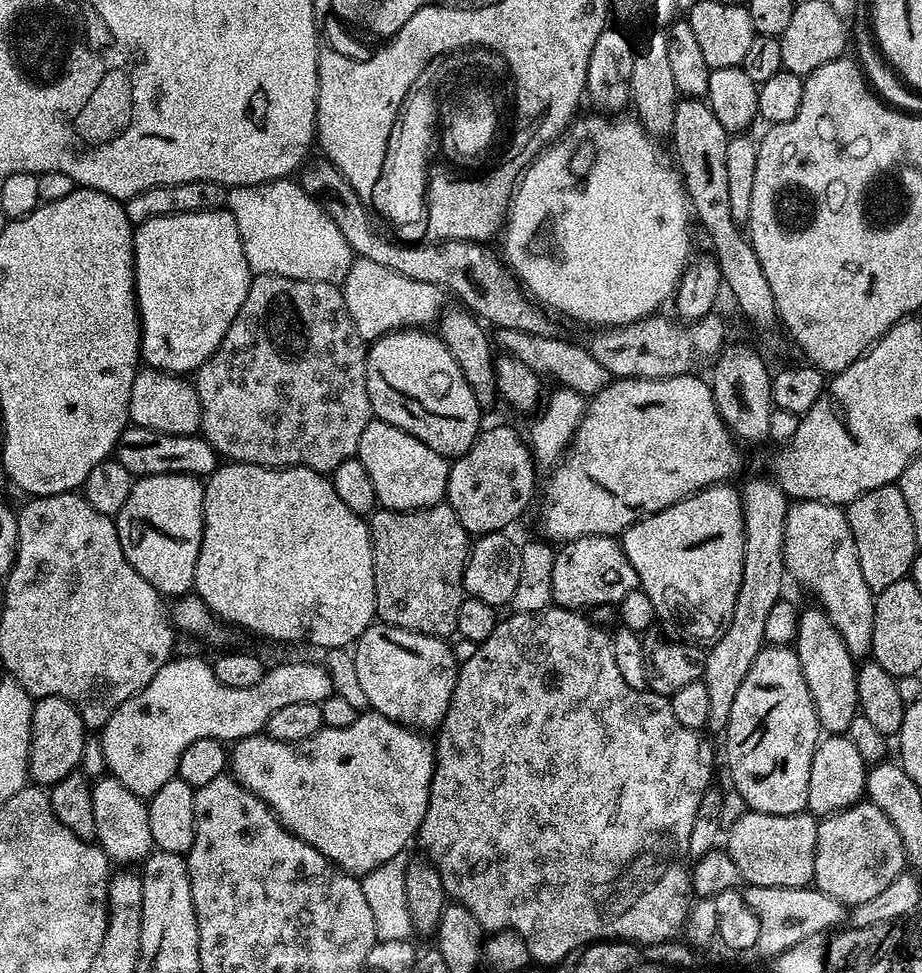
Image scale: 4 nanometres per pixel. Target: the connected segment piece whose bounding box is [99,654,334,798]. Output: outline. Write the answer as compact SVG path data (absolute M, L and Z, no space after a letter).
M203 655L176 656L150 678L150 682L138 694L126 698L114 714L110 714L110 722L99 733L100 752L104 755L107 771L126 790L134 790L142 798L151 798L166 782L176 776L176 767L182 758L182 750L190 746L190 742L210 738L221 742L235 742L245 740L251 736L258 736L264 732L266 722L270 717L286 706L294 706L297 702L321 704L326 697L333 695L332 676L320 664L311 664L308 660L294 660L290 664L276 664L267 669L258 682L258 686L250 686L246 690L237 690L235 686L222 686L214 674L211 663Z

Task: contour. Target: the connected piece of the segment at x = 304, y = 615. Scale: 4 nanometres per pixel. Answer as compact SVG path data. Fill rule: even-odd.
M221 463L204 484L204 533L194 578L195 595L212 611L217 621L237 624L238 627L245 628L256 636L265 636L268 640L301 640L316 648L348 648L377 619L372 533L368 531L368 521L365 517L354 514L354 510L350 510L350 506L346 506L346 502L338 498L338 490L334 490L331 479L325 473L309 468L263 468L257 464Z

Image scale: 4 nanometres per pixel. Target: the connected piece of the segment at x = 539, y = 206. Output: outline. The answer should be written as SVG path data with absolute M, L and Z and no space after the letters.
M595 114L573 119L572 123L561 132L558 139L553 140L527 168L524 169L508 203L508 219L504 222L499 251L509 272L518 281L519 287L539 307L549 313L561 312L568 320L576 324L589 324L592 330L601 328L617 328L623 324L633 324L647 316L657 315L661 311L660 304L673 299L676 288L685 268L693 259L692 224L694 213L692 203L688 200L688 189L684 186L684 178L680 175L673 157L659 148L657 141L640 125L640 121L632 114Z

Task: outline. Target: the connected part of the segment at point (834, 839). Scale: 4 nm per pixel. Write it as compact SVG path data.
M871 802L852 804L846 810L823 817L816 826L815 887L840 904L853 906L882 893L905 871L902 838L884 811Z

